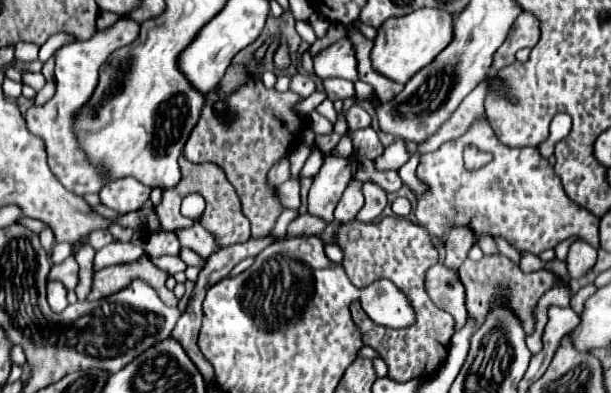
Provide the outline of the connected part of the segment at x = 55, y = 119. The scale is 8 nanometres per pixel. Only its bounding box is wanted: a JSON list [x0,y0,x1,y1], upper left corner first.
[25,18,141,196]

